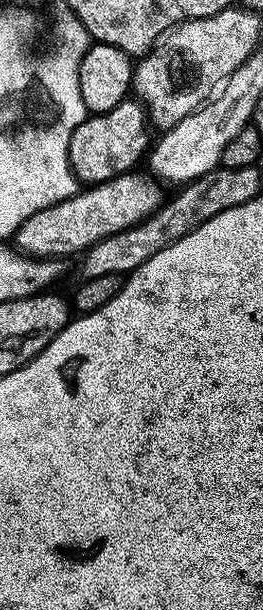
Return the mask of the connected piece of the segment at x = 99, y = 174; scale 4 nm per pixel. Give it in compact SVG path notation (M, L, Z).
M128 98L121 106L117 106L117 110L113 110L109 114L101 114L100 116L88 115L83 124L77 126L77 130L71 135L71 141L69 142L69 162L80 185L94 186L96 184L104 184L110 180L117 179L119 176L134 173L138 169L135 167L142 160L144 163L145 157L152 147L153 136L151 140L151 132L153 133L153 128L149 123L147 110L135 98Z

